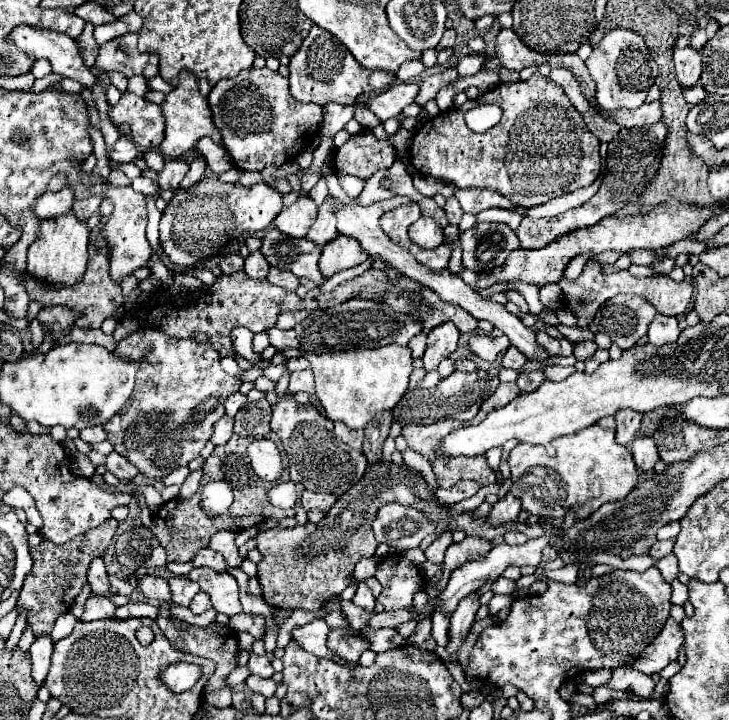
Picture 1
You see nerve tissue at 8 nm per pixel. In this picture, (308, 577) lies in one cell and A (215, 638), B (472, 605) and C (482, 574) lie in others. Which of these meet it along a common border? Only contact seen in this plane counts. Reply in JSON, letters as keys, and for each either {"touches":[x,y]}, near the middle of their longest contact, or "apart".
{"A":"apart","B":"apart","C":{"touches":[539,537]}}

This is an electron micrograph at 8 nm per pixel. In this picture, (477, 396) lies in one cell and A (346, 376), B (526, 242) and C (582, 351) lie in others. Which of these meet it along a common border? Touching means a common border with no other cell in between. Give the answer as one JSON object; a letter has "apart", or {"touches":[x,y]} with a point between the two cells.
{"A":{"touches":[400,399]},"B":"apart","C":"apart"}

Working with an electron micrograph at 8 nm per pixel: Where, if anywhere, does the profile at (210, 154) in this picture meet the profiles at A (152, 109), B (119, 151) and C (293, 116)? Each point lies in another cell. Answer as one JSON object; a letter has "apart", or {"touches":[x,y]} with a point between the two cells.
{"A":"apart","B":"apart","C":{"touches":[229,155]}}

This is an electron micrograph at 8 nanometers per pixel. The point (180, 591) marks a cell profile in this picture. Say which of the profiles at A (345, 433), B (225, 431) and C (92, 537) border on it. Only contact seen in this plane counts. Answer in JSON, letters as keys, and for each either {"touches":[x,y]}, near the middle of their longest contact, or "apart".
{"A":"apart","B":"apart","C":"apart"}

